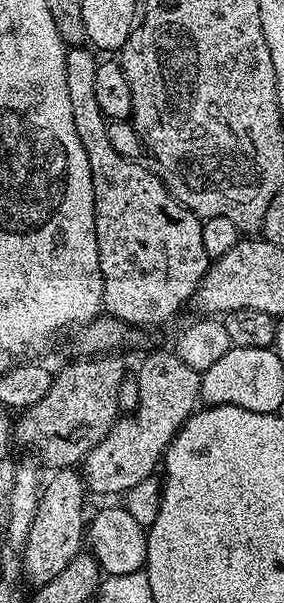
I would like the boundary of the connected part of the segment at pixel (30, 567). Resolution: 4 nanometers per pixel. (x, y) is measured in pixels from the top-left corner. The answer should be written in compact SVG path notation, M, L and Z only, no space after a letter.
M60 468L52 479L43 483L38 500L38 512L26 536L22 555L22 574L33 582L33 587L46 585L81 553L86 542L86 515L84 516L84 479L75 469Z

